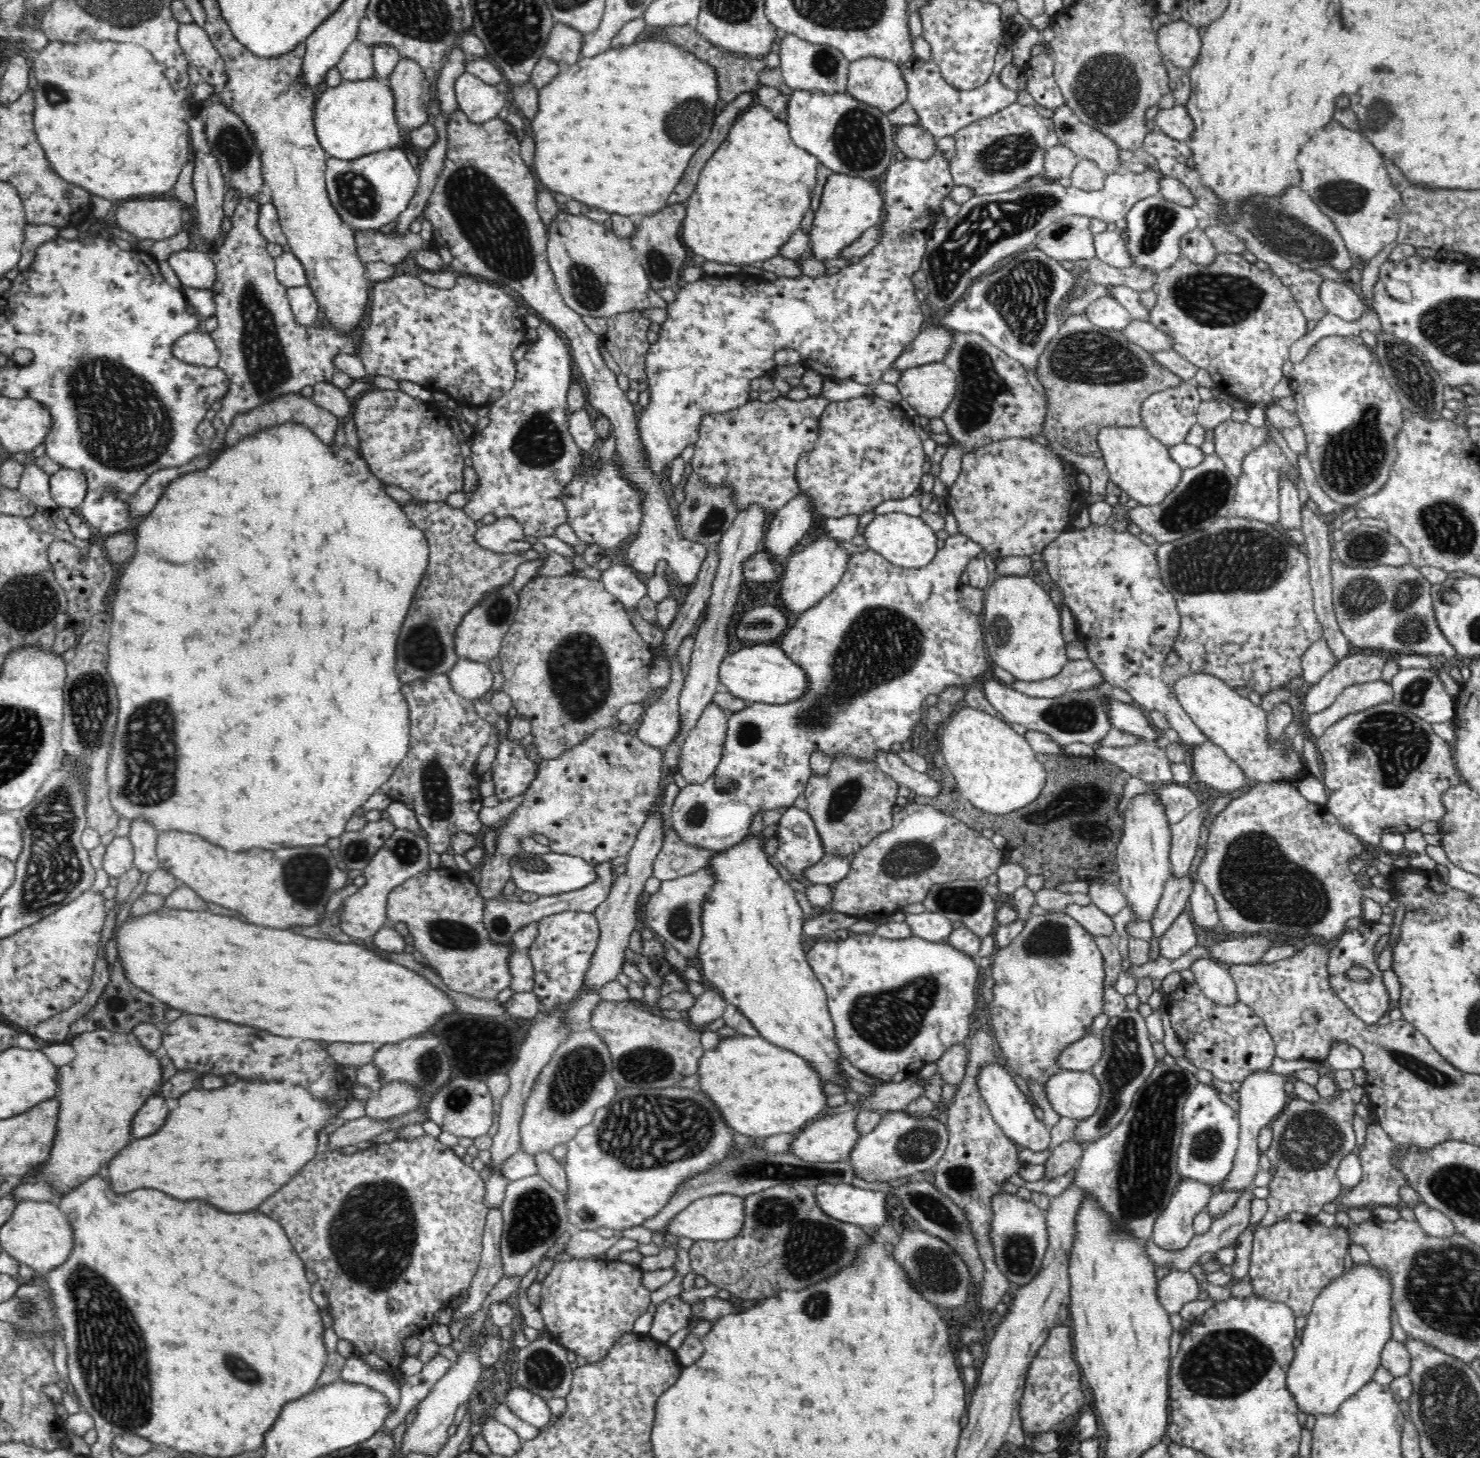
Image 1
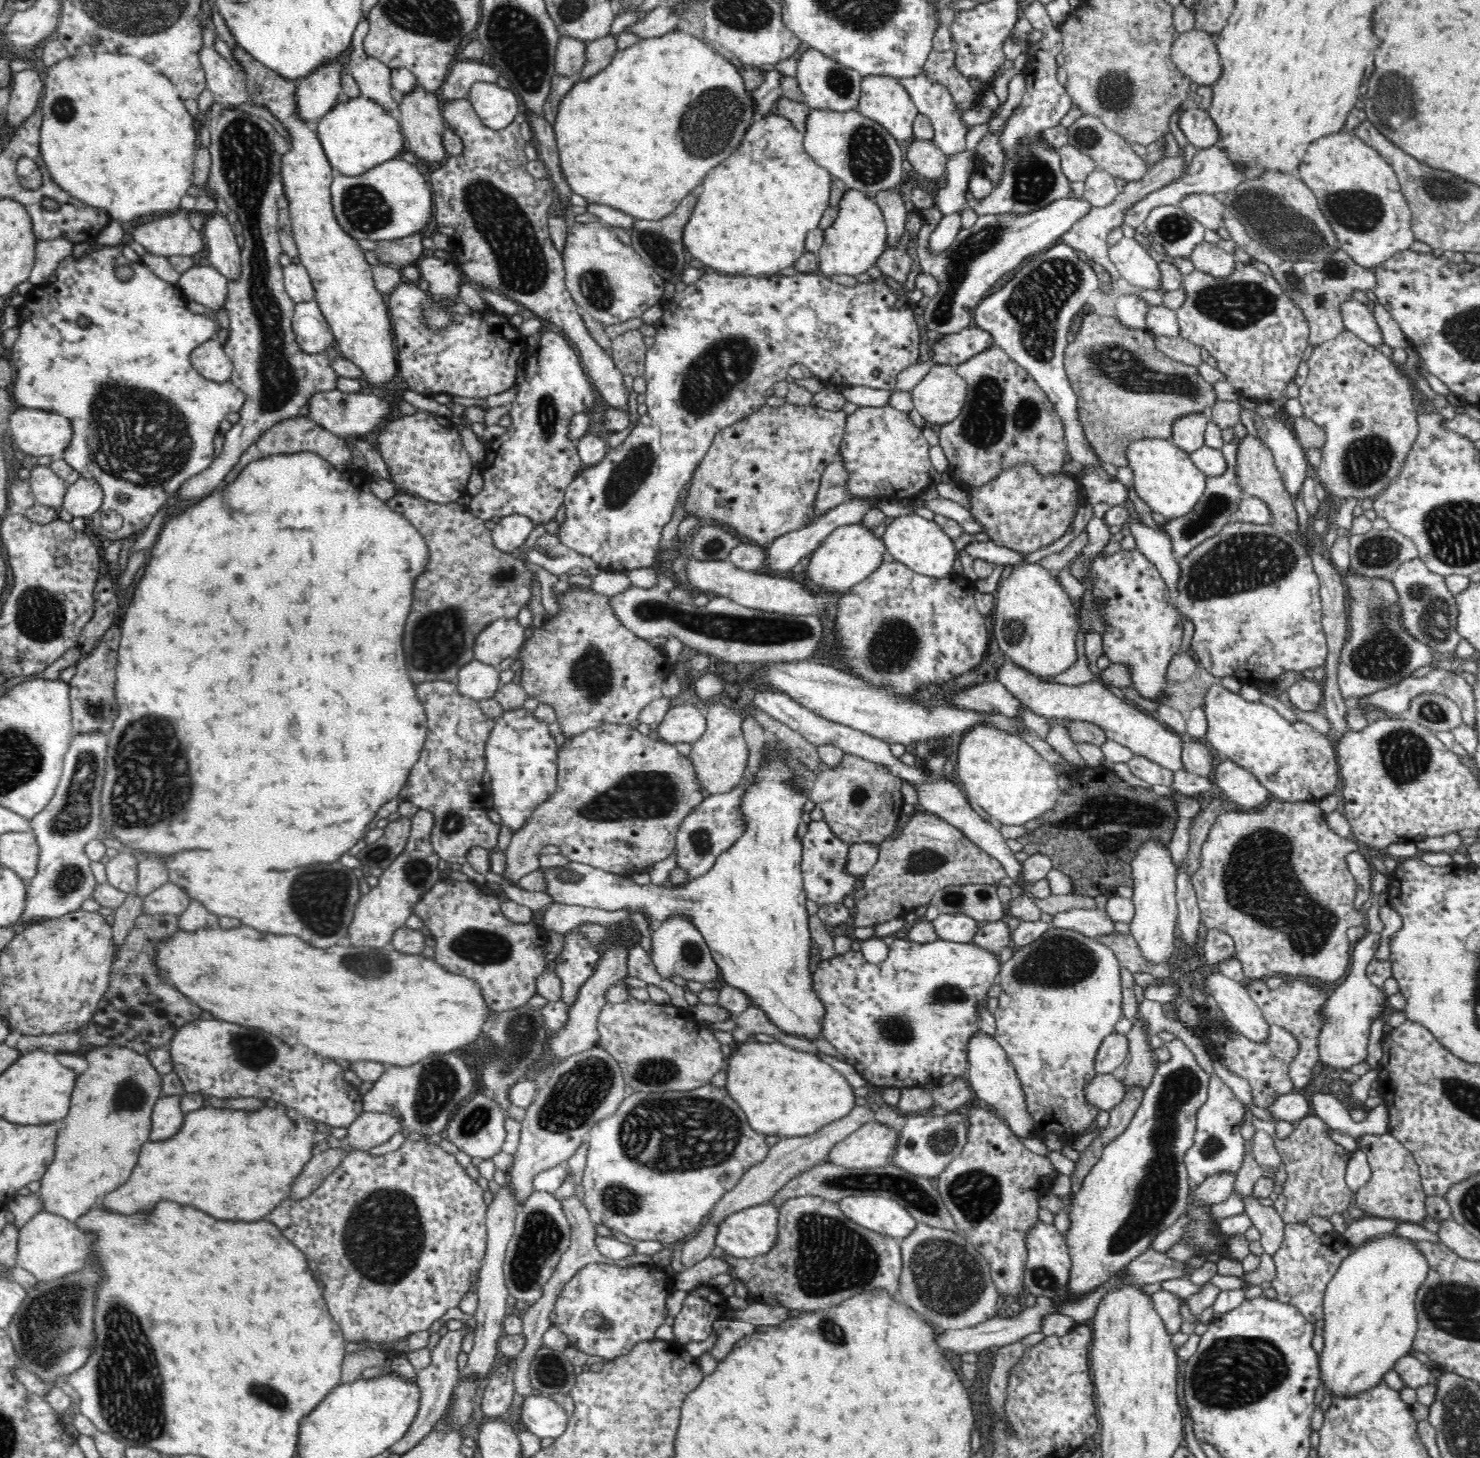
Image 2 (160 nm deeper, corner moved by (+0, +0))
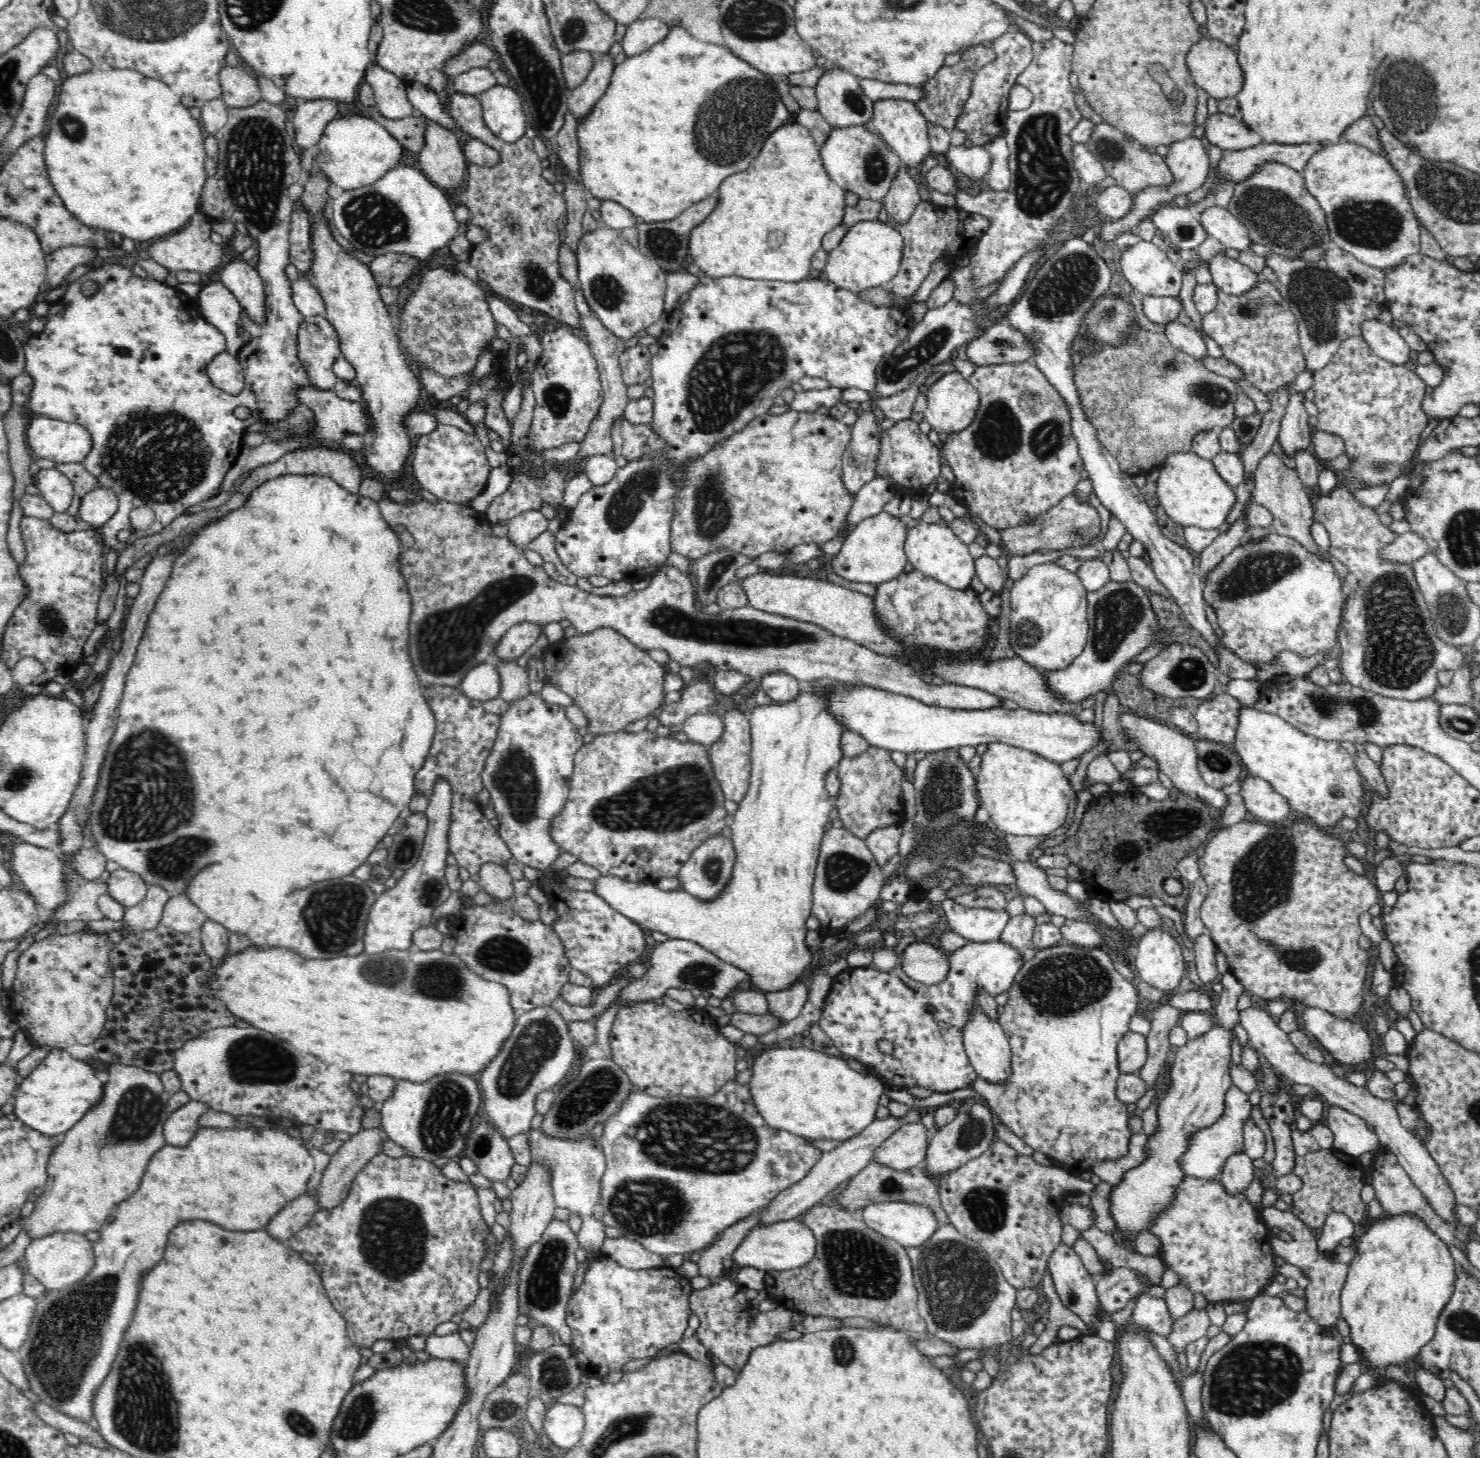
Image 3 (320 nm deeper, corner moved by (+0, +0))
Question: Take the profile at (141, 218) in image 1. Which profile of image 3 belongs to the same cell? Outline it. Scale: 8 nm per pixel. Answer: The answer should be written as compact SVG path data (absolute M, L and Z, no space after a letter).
M198 212L179 232L160 236L156 240L148 242L150 244L147 252L150 258L167 268L170 273L175 274L180 270L188 270L188 272L199 272L201 276L210 276L210 272L216 272L224 260L224 249L210 239L210 232L212 232L210 225L207 215Z

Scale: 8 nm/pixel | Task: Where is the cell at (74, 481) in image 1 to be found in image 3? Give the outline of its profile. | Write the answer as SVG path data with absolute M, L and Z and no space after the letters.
M108 487L94 488L92 492L81 497L77 514L81 520L88 522L91 528L101 528L118 510L118 495Z

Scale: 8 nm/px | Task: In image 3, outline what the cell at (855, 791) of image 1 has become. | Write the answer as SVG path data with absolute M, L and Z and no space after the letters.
M870 746L868 750L855 757L844 756L837 766L840 782L840 798L834 800L844 830L865 839L870 833L884 827L898 826L906 818L902 796L901 769L893 760L889 750Z

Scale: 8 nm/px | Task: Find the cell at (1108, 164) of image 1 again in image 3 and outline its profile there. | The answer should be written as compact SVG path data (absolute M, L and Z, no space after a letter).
M1106 122L1095 124L1093 134L1084 145L1104 165L1107 175L1112 176L1116 183L1131 195L1136 195L1149 187L1164 187L1166 189L1173 184L1174 175L1170 173L1170 167L1166 167L1168 163L1164 156L1146 151L1145 145L1131 140L1113 125L1106 124Z

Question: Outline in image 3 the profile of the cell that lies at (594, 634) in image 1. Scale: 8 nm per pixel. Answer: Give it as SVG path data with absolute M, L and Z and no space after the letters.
M594 628L590 632L580 632L578 636L566 640L564 644L560 642L558 648L550 646L546 651L544 658L544 668L548 680L572 696L576 700L576 706L586 714L590 720L591 734L605 735L606 733L622 731L630 722L636 722L641 718L657 713L665 703L664 679L668 673L665 666L654 662L646 650L638 648L632 644L621 633L616 632L613 628Z

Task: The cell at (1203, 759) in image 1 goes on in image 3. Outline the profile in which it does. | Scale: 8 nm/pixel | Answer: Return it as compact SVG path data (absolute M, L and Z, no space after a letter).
M1247 773L1240 780L1245 781L1239 793L1244 799L1246 809L1256 818L1266 822L1286 822L1295 815L1290 803L1286 802L1286 797L1278 794L1263 778Z

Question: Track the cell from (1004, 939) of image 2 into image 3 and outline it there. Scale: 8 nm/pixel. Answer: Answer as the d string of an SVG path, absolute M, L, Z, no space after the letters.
M1023 912L1008 920L998 940L1016 948L1017 951L1024 954L1024 958L1034 956L1036 952L1034 943L1032 943L1034 928L1036 928L1036 917Z

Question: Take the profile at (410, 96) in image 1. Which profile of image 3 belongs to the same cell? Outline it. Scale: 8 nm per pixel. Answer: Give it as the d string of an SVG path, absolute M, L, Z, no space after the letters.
M427 119L422 148L418 152L417 166L420 170L434 185L454 193L463 188L466 163L461 137Z

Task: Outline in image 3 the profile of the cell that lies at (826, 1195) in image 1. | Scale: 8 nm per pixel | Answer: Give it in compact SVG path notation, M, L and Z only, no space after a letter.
M906 1201L868 1204L858 1216L872 1230L906 1248L924 1244L941 1226L930 1207Z

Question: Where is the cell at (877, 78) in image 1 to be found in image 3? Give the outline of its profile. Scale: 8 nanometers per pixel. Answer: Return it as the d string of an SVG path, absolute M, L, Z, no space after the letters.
M887 99L872 103L873 117L869 126L885 141L892 152L896 152L901 160L901 166L908 170L922 166L924 158L933 152L928 141L928 122L915 103L901 99Z

